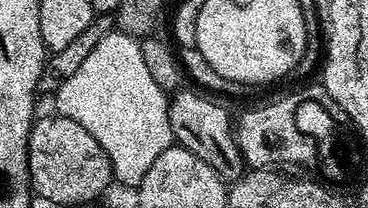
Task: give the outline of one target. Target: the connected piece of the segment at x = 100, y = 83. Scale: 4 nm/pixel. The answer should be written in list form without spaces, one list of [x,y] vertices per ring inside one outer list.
[[[113,31],[106,35],[79,64],[78,71],[59,82],[54,97],[55,112],[74,119],[74,123],[86,127],[98,139],[112,160],[115,180],[124,185],[139,186],[146,171],[150,171],[150,163],[174,144],[168,114],[169,94],[154,83],[154,75],[150,75],[150,67],[142,59],[140,41],[128,34]]]

